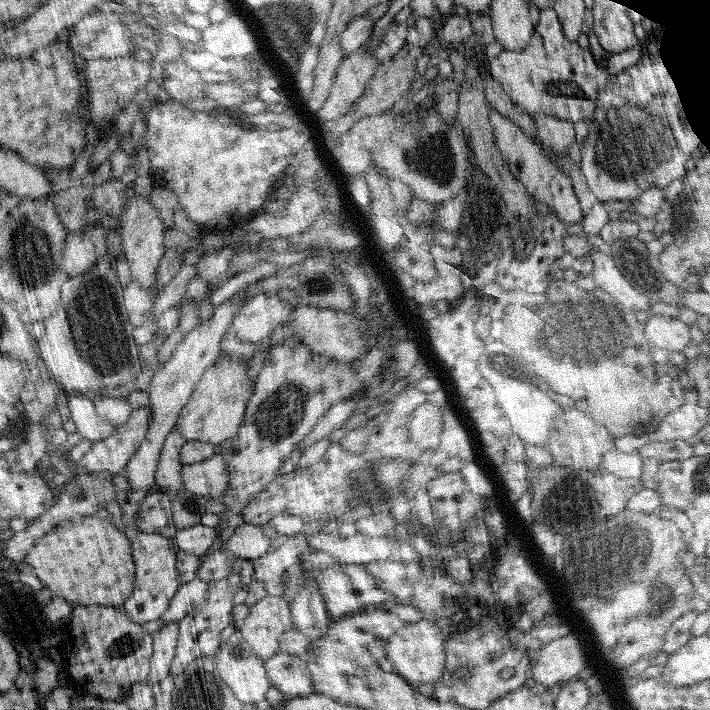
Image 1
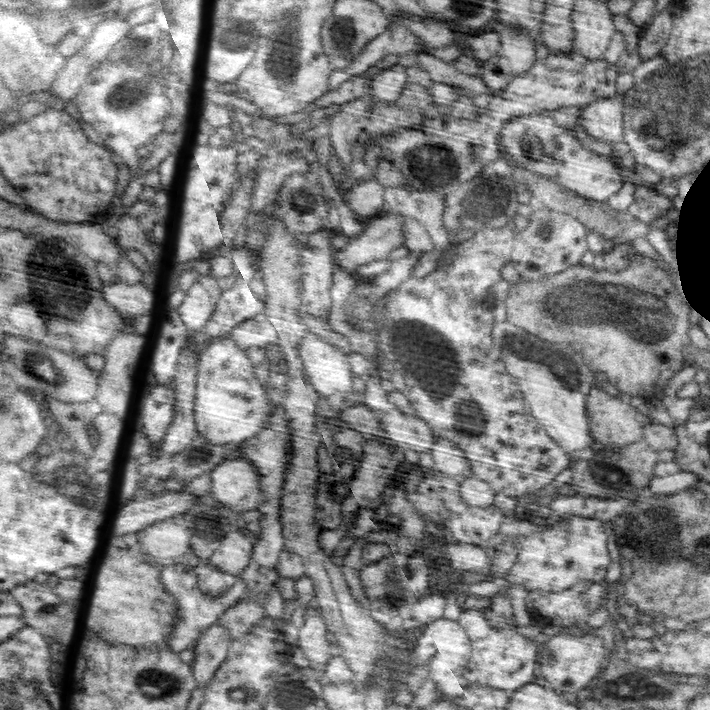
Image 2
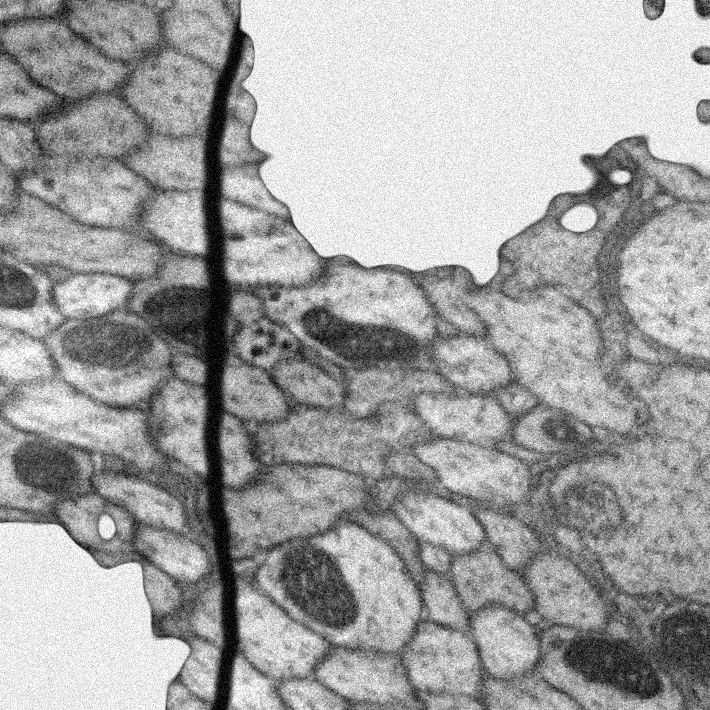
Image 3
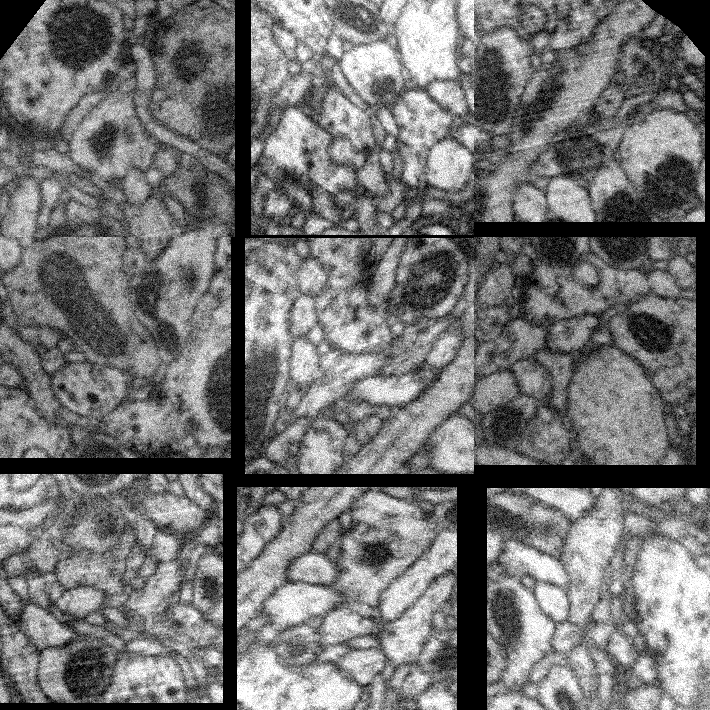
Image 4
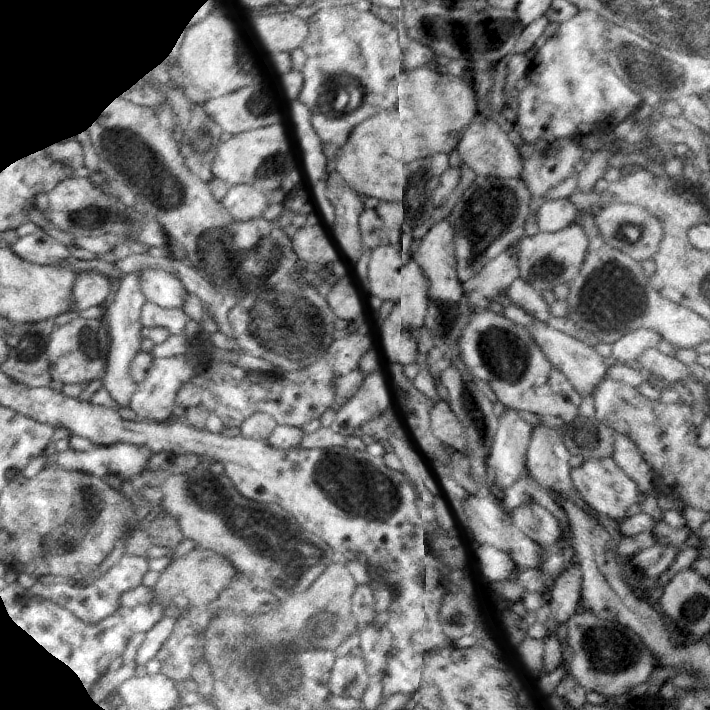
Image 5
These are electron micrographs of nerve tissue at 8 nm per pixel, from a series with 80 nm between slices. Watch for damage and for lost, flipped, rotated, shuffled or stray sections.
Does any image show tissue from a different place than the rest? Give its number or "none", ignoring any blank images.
3

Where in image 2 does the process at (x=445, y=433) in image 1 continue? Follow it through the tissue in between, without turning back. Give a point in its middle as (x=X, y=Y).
(x=449, y=459)

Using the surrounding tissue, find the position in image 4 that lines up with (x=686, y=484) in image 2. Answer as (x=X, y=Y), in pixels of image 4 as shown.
(x=155, y=133)

